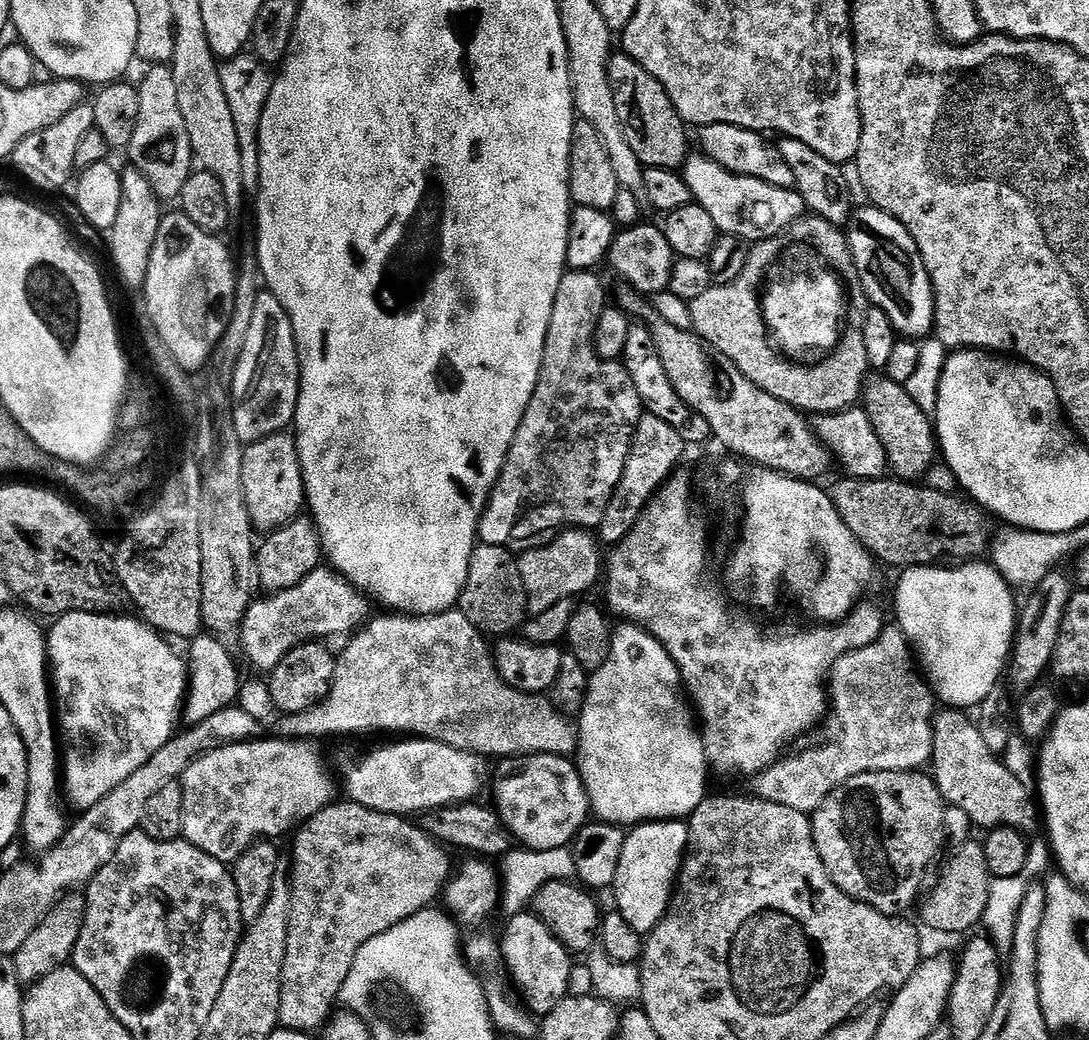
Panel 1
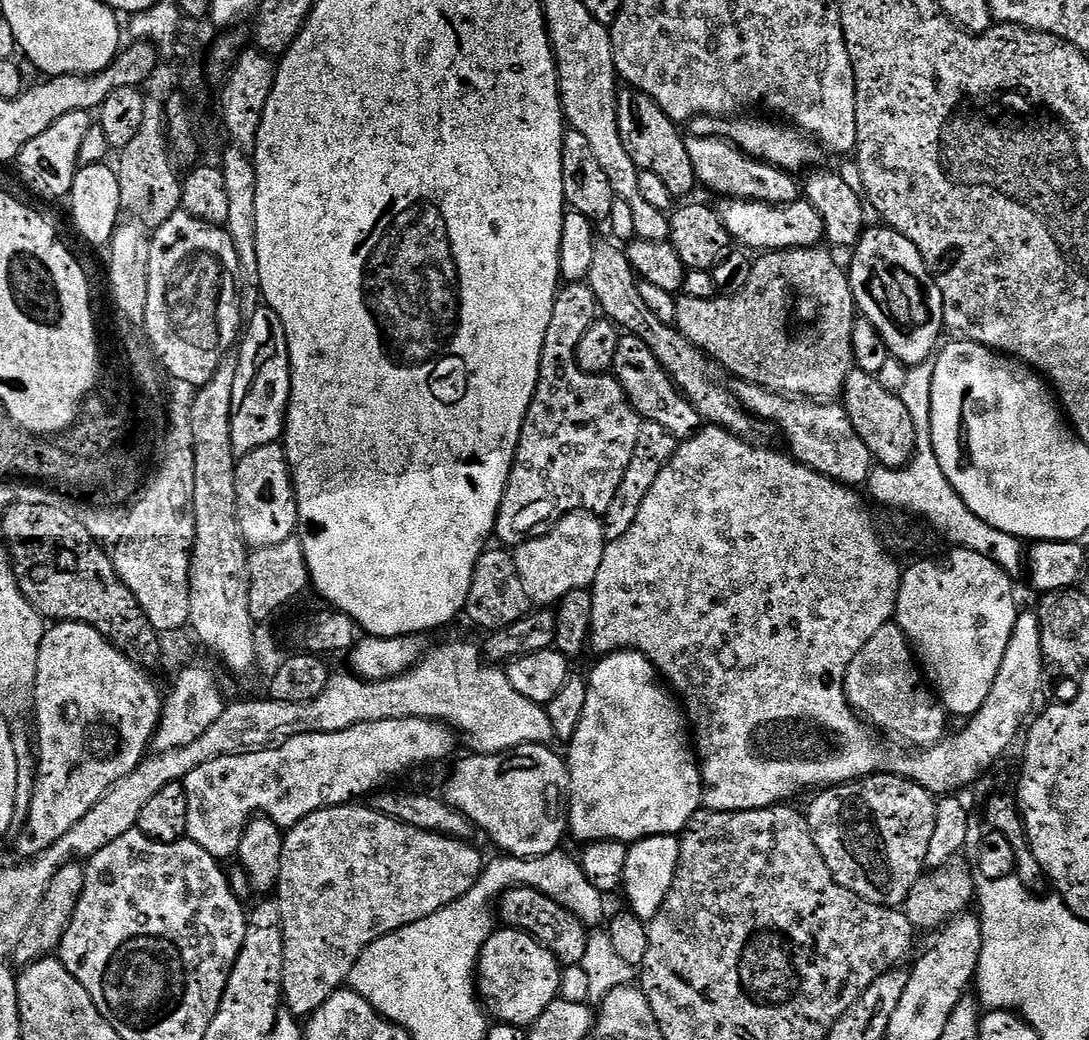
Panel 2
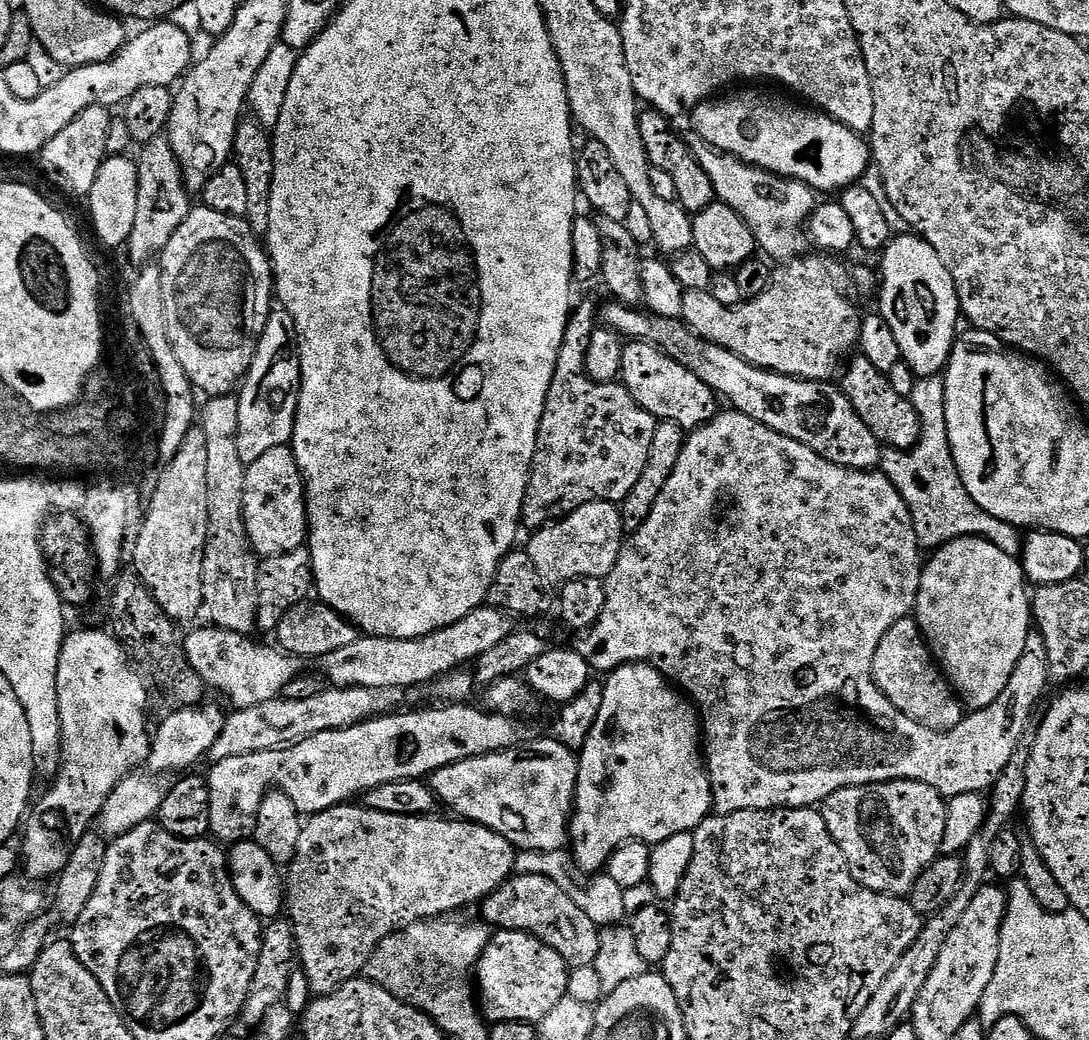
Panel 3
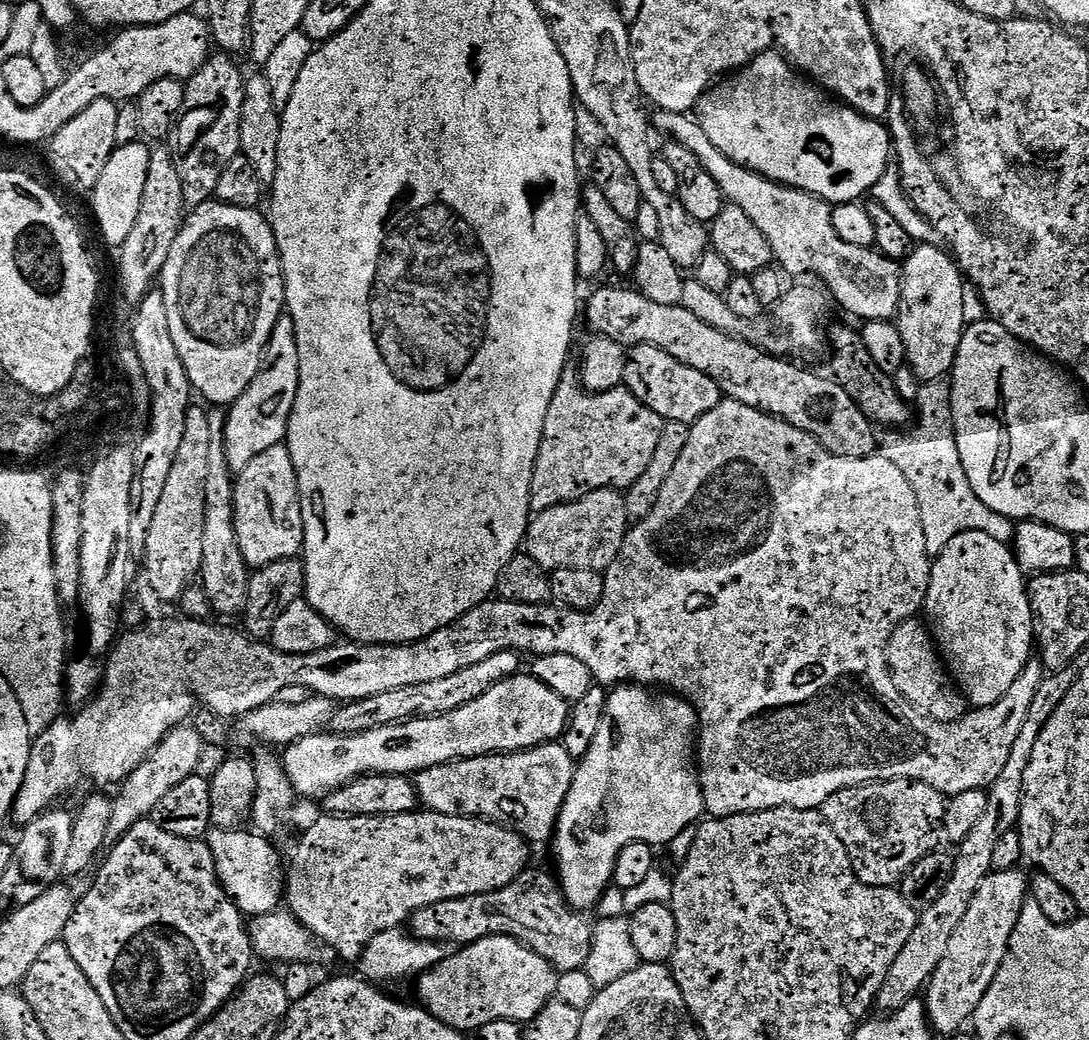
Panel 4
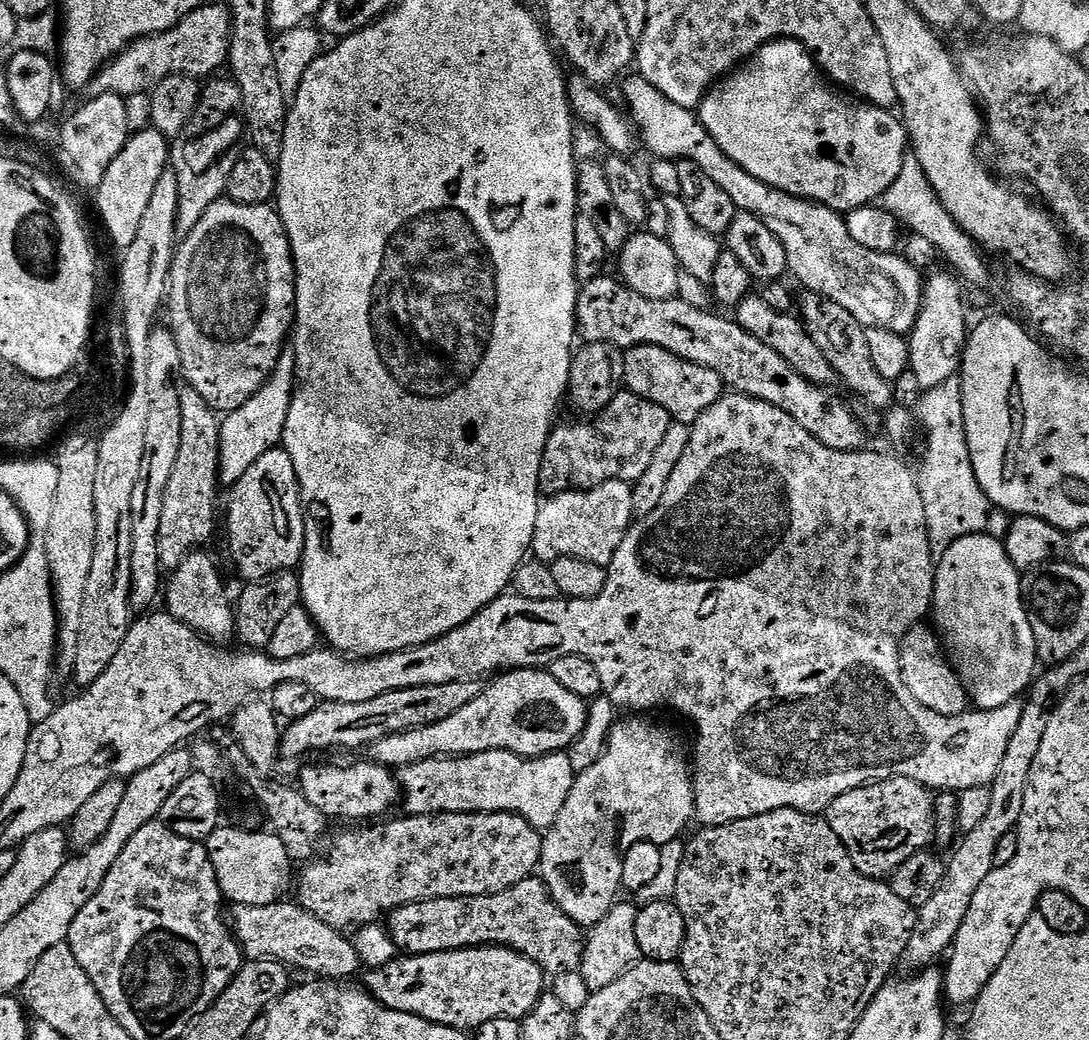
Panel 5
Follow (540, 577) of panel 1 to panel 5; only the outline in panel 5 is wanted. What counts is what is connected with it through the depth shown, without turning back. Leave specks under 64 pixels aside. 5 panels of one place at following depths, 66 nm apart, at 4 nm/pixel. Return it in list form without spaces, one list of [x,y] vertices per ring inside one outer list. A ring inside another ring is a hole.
[[[615,480],[585,492],[558,492],[541,503],[530,552],[541,562],[553,562],[565,556],[606,566],[618,546],[622,546],[622,538],[626,538],[633,523],[632,484]]]

